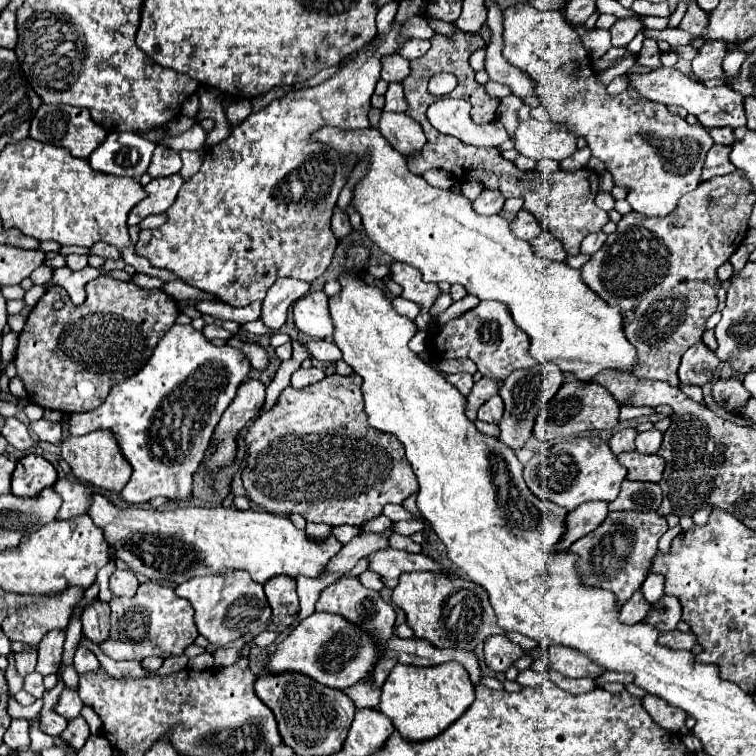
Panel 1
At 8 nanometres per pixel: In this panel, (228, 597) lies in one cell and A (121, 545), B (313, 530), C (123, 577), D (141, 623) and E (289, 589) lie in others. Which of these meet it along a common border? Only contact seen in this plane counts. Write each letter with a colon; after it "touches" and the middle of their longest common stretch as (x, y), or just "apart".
A: touches (222, 573)
B: apart
C: apart
D: touches (191, 606)
E: touches (267, 600)

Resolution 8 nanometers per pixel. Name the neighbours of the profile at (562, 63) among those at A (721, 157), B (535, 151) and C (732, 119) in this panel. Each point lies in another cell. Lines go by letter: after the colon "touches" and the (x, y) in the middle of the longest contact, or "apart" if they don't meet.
A: touches (704, 161)
B: touches (565, 129)
C: touches (647, 98)

